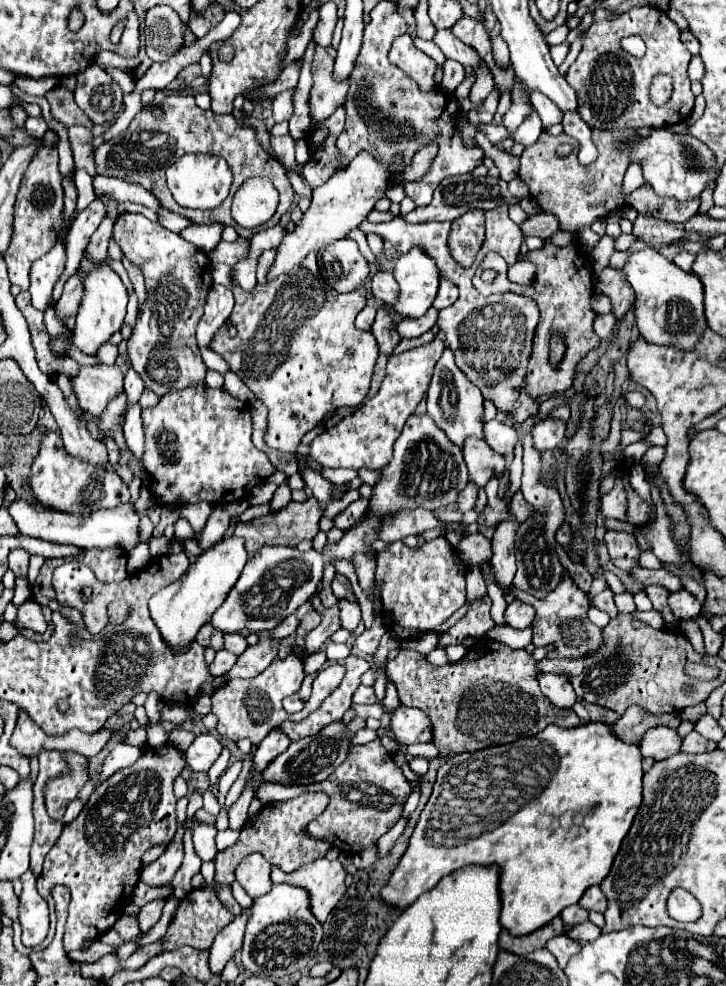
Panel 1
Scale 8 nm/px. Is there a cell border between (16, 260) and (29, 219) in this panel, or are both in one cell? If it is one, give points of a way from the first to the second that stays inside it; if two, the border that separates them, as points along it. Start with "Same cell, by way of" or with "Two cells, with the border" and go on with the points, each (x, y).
Same cell, by way of (21, 237)

